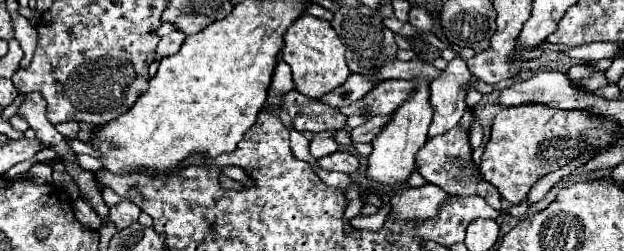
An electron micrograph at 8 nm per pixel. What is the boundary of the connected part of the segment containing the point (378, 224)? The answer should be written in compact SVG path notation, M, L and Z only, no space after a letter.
M383 206L377 214L373 214L373 216L357 216L357 218L353 218L351 220L351 224L355 226L355 228L363 228L363 230L381 230L383 228L383 224L385 224L385 218L387 218L387 214L389 214L389 206Z

